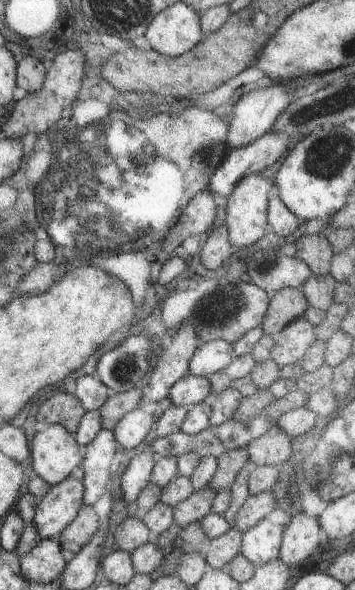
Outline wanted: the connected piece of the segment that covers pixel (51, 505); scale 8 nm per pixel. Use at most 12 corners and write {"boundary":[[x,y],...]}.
{"boundary":[[82,481],[49,487],[31,518],[41,539],[55,538],[78,515]]}

